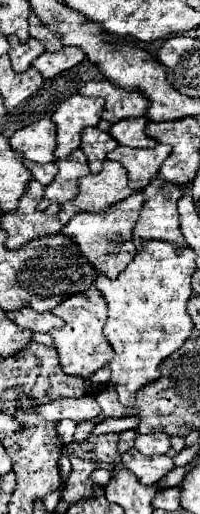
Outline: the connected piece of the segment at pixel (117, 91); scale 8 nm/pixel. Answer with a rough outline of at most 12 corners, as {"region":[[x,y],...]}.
{"region":[[110,80],[88,82],[82,96],[106,100],[102,118],[144,116],[146,96],[114,86]]}

